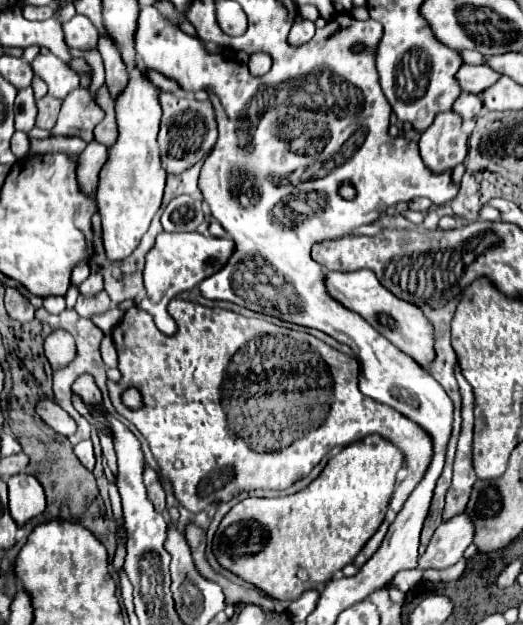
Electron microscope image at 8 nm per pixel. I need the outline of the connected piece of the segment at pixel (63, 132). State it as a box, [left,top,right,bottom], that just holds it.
[51,88,105,143]

